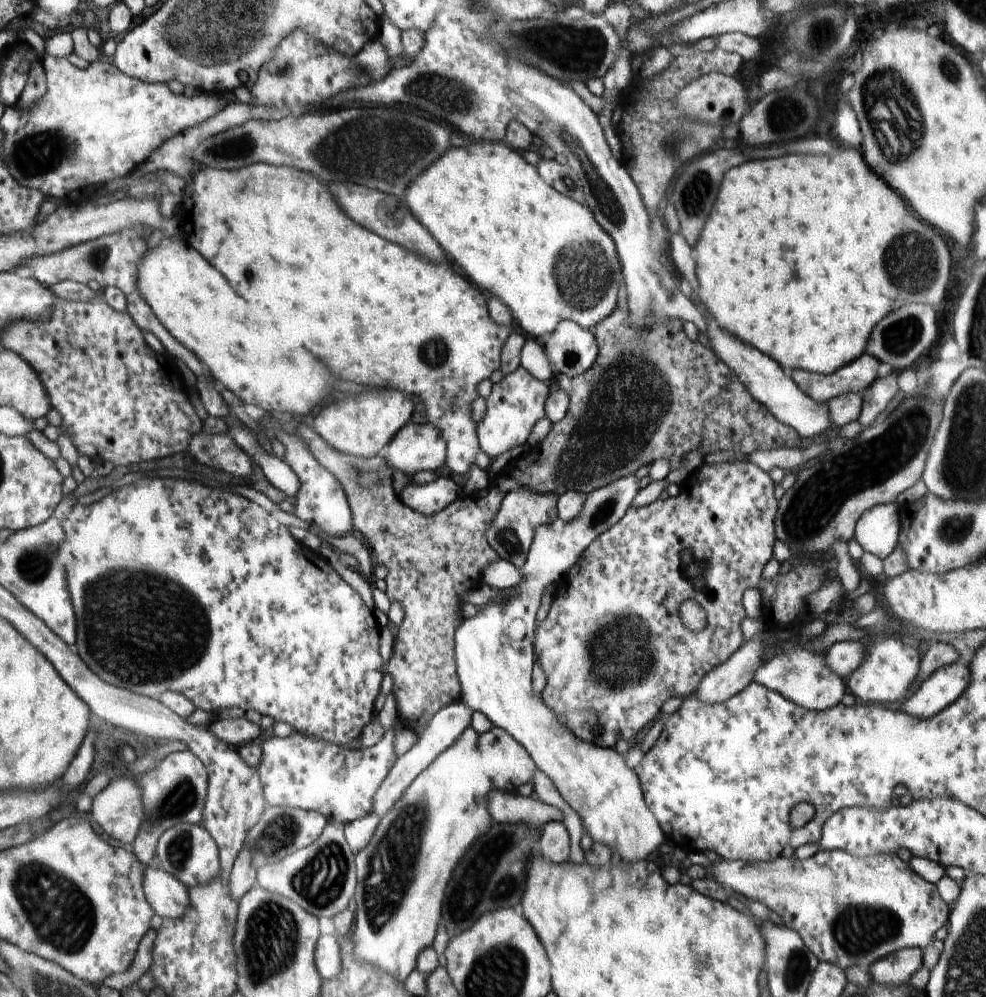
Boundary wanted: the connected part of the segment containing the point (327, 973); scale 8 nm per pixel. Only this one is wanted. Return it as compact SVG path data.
M320 934L315 944L315 965L323 981L334 978L340 970L340 944L338 935Z

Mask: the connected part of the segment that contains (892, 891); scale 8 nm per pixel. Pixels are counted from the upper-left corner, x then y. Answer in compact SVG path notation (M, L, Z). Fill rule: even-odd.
M818 849L815 854L802 860L798 859L796 856L785 858L782 855L775 858L772 862L745 863L742 861L727 861L726 859L722 859L719 863L712 862L712 866L707 869L706 876L712 878L718 882L718 884L722 884L726 890L733 890L735 894L742 894L742 896L746 896L746 898L751 901L757 900L758 902L762 902L770 911L776 912L784 925L793 928L802 937L807 949L810 950L819 961L835 964L843 971L852 965L859 966L861 969L866 970L876 961L894 954L897 950L909 948L928 949L935 940L934 934L936 934L936 931L943 924L947 924L947 918L952 909L949 904L946 904L941 899L937 891L937 886L934 883L929 883L910 869L908 862L900 859L896 853L874 853L870 856L860 858L849 855L840 849Z

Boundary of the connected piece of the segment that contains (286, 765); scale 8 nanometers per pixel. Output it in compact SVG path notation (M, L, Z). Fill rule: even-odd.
M298 731L285 739L273 737L266 740L256 768L266 806L313 810L329 821L340 821L345 825L365 817L370 814L374 793L397 759L394 739L394 731L386 731L375 745L353 750Z

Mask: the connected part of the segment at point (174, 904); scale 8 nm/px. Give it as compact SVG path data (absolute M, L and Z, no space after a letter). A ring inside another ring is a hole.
M159 866L145 868L144 891L146 900L160 918L174 920L190 909L187 886Z

